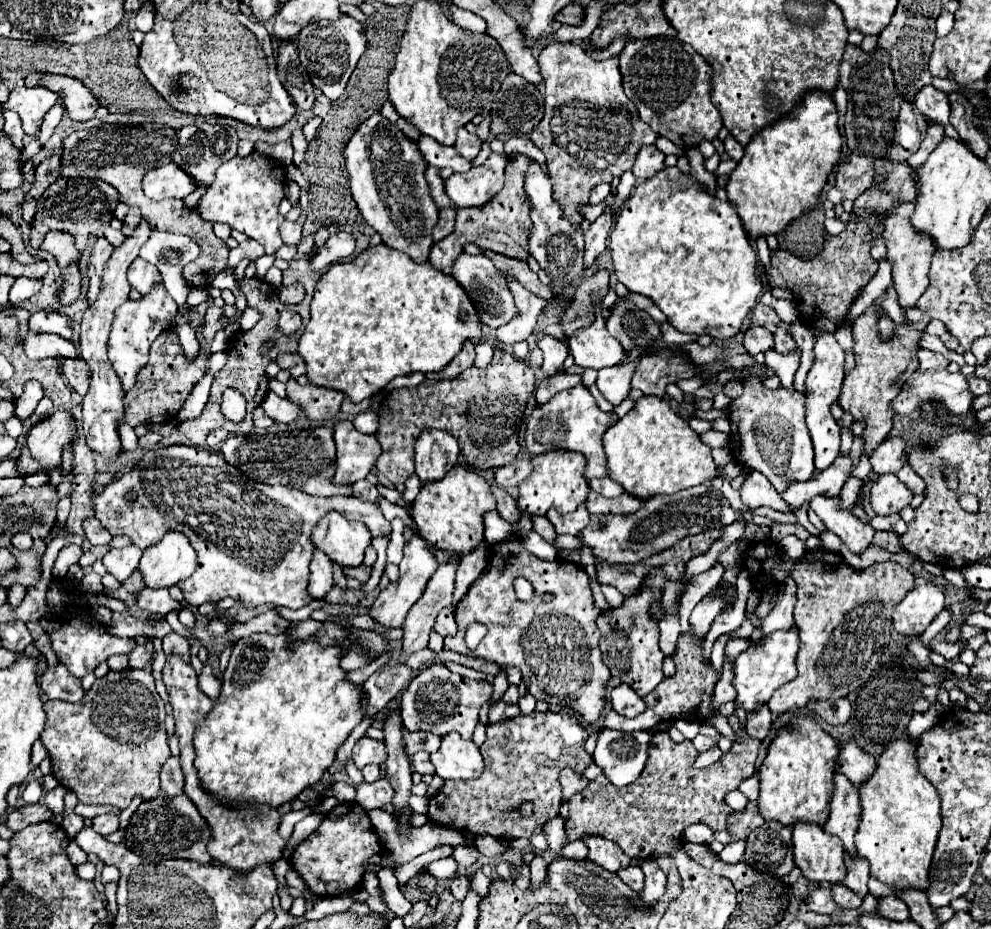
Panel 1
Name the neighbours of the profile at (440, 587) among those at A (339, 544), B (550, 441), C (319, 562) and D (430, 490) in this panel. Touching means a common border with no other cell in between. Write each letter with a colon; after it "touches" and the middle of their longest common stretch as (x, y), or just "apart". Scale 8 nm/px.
A: apart
B: apart
C: apart
D: touches (455, 553)

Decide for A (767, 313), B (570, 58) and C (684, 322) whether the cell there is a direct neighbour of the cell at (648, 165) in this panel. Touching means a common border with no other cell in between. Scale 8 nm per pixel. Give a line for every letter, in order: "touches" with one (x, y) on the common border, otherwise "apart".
A: apart
B: touches (639, 151)
C: touches (651, 177)

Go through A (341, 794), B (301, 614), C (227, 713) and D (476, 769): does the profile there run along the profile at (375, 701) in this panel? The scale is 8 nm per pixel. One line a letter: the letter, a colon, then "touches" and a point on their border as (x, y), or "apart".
A: apart
B: apart
C: touches (367, 700)
D: apart

